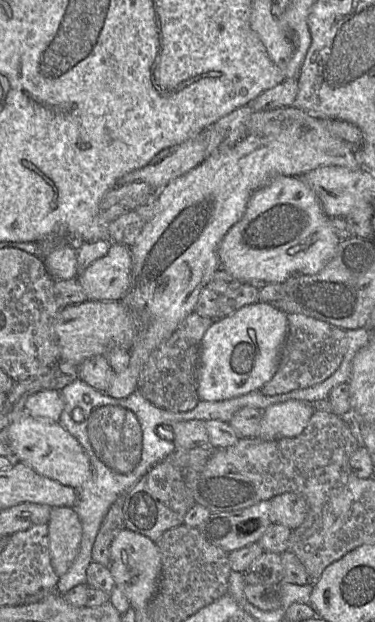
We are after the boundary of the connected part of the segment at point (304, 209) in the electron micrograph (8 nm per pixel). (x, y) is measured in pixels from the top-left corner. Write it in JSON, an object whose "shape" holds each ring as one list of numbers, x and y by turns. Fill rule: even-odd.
{"shape":[[279,175,252,194,242,219,224,236,218,249,219,269,241,282,259,285,283,283,296,274,316,274,334,257,341,241,330,225,330,218,302,177]]}

